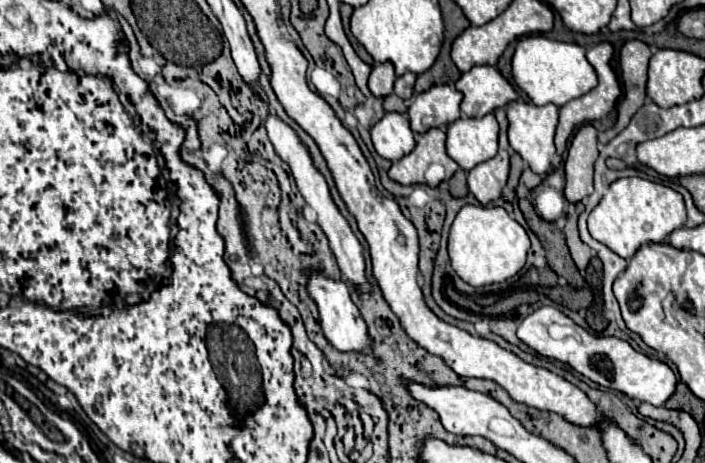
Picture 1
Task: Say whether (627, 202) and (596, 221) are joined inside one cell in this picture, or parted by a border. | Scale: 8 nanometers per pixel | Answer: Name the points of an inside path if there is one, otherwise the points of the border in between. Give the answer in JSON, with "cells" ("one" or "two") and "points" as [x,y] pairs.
{"cells":"one","points":[[615,214]]}

